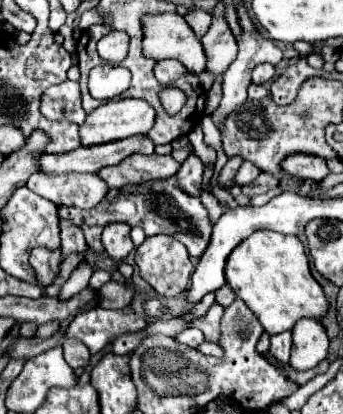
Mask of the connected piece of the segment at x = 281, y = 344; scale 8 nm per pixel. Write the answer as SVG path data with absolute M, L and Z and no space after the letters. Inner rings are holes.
M282 332L282 334L270 338L270 352L278 358L278 362L282 362L282 364L288 362L290 348L292 348L292 334L290 332Z

